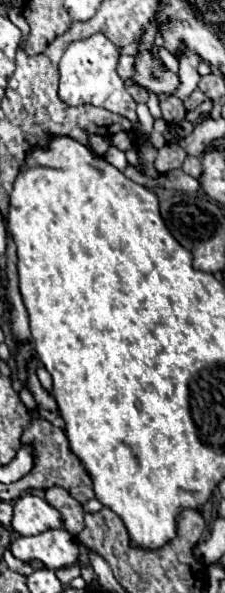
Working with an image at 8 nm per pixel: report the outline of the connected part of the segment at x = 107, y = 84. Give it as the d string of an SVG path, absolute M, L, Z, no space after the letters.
M97 33L85 41L75 41L73 45L69 45L69 49L63 53L61 63L59 63L59 71L61 71L61 83L59 83L59 97L67 103L67 105L95 105L95 107L105 107L107 111L119 113L123 117L127 117L129 121L135 123L135 133L137 133L137 113L135 113L135 101L133 97L127 93L121 77L117 75L115 67L117 67L117 59L119 59L119 49L103 35Z

